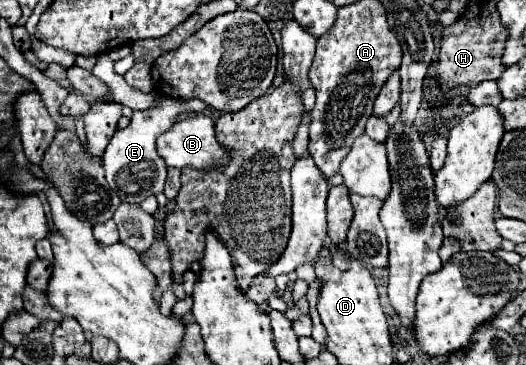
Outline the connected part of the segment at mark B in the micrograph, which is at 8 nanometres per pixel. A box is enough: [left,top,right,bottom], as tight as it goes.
[158,115,230,171]

